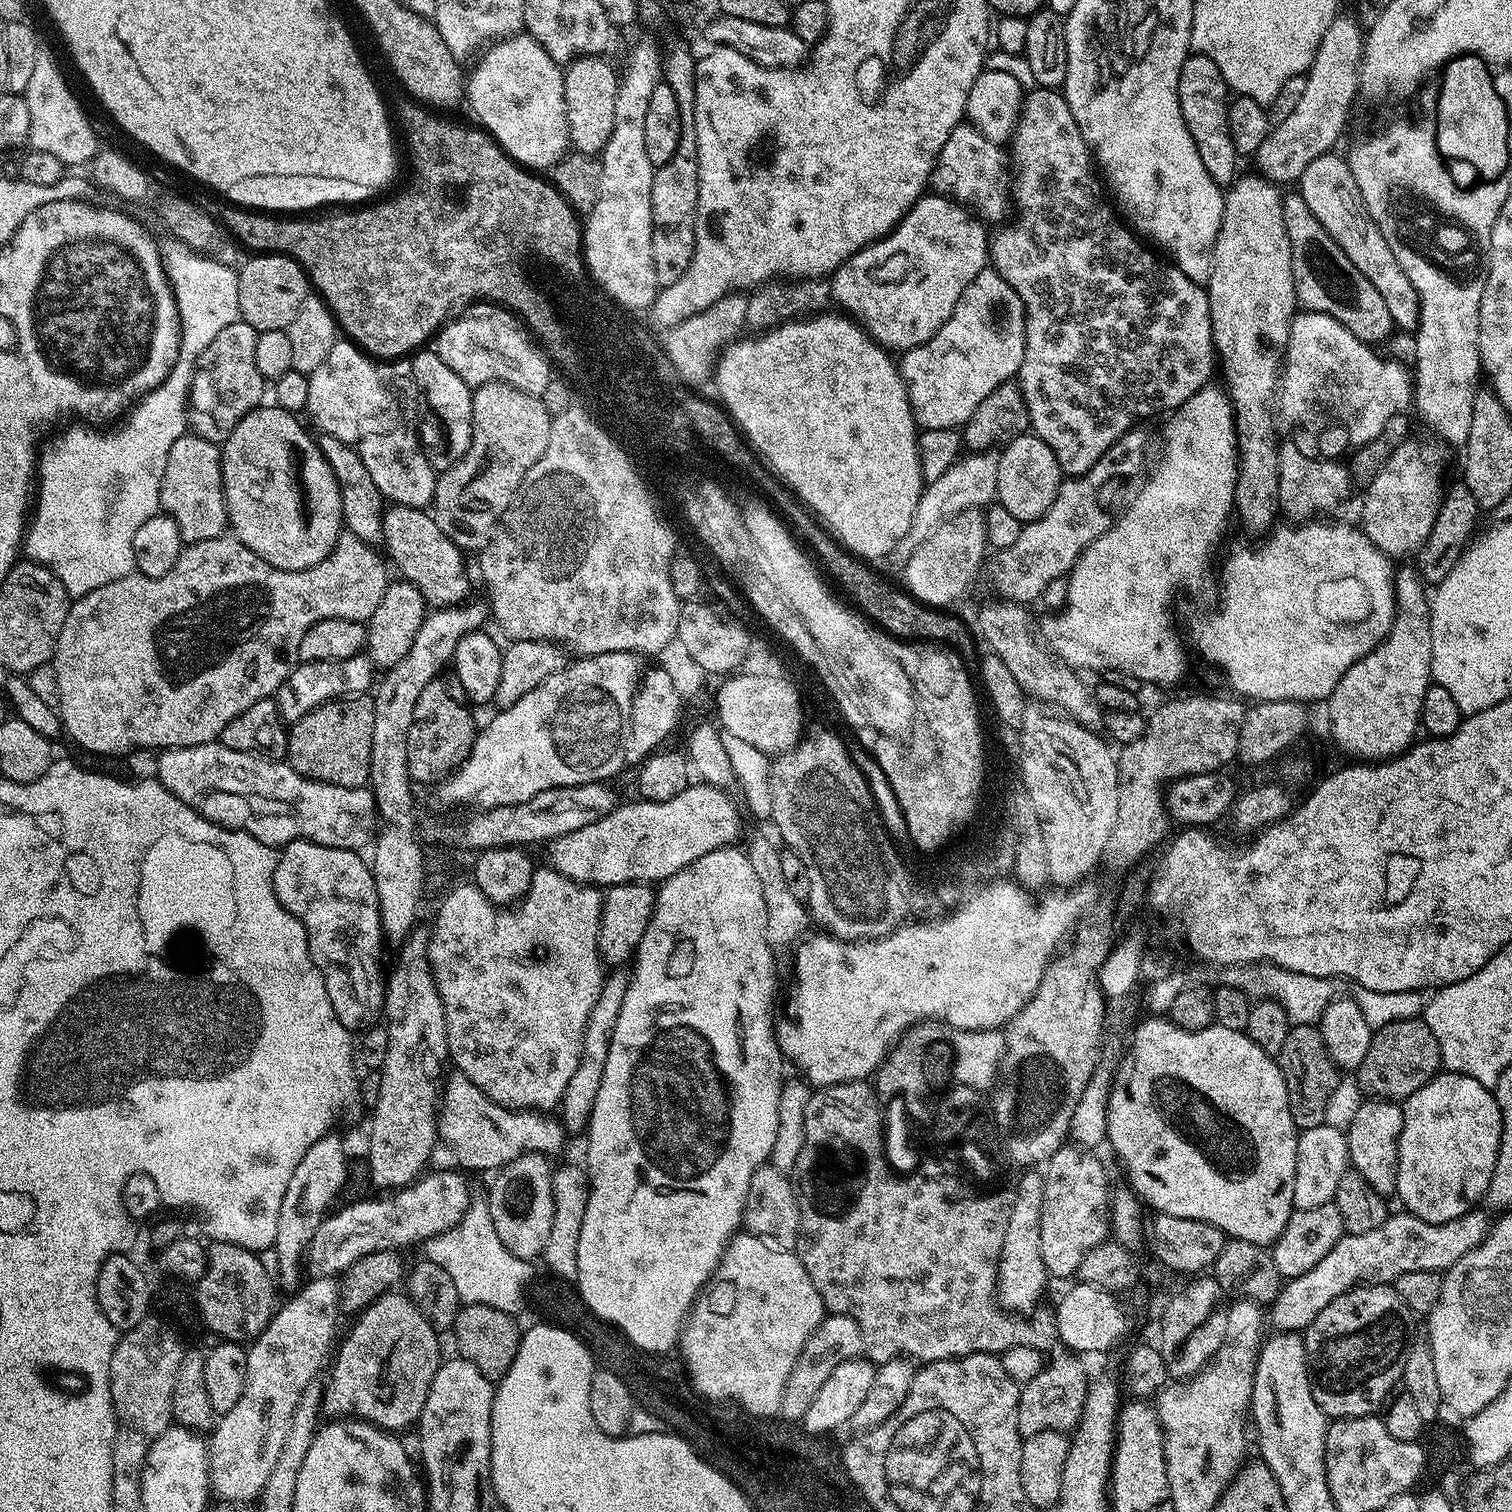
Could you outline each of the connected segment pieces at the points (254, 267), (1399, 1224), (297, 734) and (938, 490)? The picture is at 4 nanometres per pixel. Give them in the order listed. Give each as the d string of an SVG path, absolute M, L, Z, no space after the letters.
M256 254L238 268L238 310L240 320L254 326L256 333L286 330L302 302L310 294L310 281L297 260L279 254Z
M1400 1210L1397 1216L1396 1213L1389 1214L1380 1226L1374 1226L1374 1230L1366 1230L1364 1234L1344 1235L1334 1250L1330 1250L1330 1254L1326 1254L1326 1258L1314 1266L1314 1270L1306 1270L1306 1274L1291 1277L1281 1287L1270 1305L1273 1329L1303 1333L1310 1322L1314 1322L1314 1318L1318 1318L1318 1314L1330 1306L1334 1298L1349 1292L1361 1282L1394 1282L1410 1270L1447 1270L1462 1254L1476 1248L1484 1240L1490 1227L1489 1213L1484 1212L1470 1210L1448 1222L1431 1224L1407 1210Z
M356 694L328 701L289 727L287 763L309 780L343 788L361 788L369 783L370 751L374 734L374 698Z
M992 450L964 454L950 466L950 470L946 470L946 474L942 474L942 478L927 484L920 493L920 501L910 522L910 530L906 530L906 534L898 542L894 553L895 559L900 559L900 562L909 560L919 544L926 542L926 538L930 538L930 534L934 534L938 526L942 526L958 513L968 508L980 508L993 503L996 500L999 461L999 455Z

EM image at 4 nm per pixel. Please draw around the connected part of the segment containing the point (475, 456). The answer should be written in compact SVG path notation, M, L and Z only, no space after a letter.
M491 380L489 384L479 385L472 393L472 437L470 450L462 458L436 478L436 497L431 502L430 515L438 529L453 540L463 550L483 549L500 523L500 517L512 504L520 489L522 478L542 458L546 442L550 442L550 426L553 415L546 410L541 397L531 396L513 384L503 384L501 380Z

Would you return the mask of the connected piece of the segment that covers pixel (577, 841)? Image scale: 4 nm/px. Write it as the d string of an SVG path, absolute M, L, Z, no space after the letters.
M692 782L682 794L674 794L661 804L642 799L636 804L621 803L606 818L551 841L547 845L547 863L566 878L589 886L669 880L702 854L737 843L741 809L738 804L736 809L728 795L713 784Z

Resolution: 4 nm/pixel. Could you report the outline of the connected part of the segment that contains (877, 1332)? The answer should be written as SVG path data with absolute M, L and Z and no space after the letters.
M848 1080L845 1084L833 1084L832 1087L813 1091L810 1102L806 1102L806 1130L802 1142L802 1154L798 1154L798 1162L794 1169L794 1187L796 1198L800 1202L800 1230L802 1235L797 1239L794 1248L798 1253L802 1266L806 1266L806 1274L810 1274L810 1282L814 1282L814 1290L822 1298L825 1309L837 1316L849 1316L858 1322L858 1330L862 1330L863 1355L879 1366L906 1355L918 1362L934 1360L955 1360L957 1356L968 1356L971 1352L981 1350L1003 1350L1014 1344L1041 1343L1044 1332L1040 1328L1031 1328L1027 1319L1017 1318L1001 1308L994 1299L996 1296L996 1267L1000 1261L1002 1238L1005 1237L1006 1226L1010 1218L1010 1206L1013 1193L992 1192L989 1196L979 1196L973 1185L958 1182L958 1178L936 1178L931 1171L911 1171L901 1174L893 1168L884 1152L885 1113L876 1089L871 1083L862 1080Z

